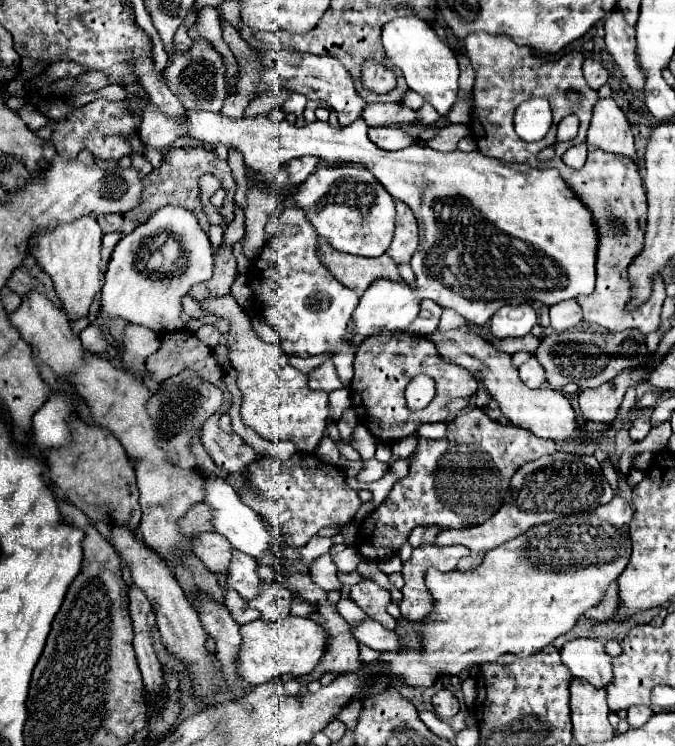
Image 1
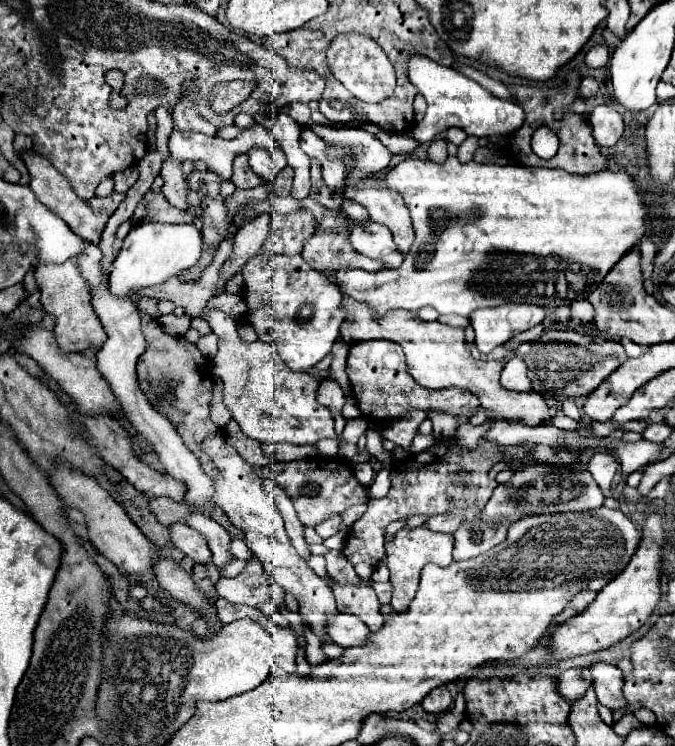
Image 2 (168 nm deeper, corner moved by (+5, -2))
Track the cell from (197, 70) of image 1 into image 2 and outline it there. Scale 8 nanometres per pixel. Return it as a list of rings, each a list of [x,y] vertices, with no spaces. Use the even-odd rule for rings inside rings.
[[[182,97],[182,101],[174,107],[172,111],[172,121],[174,121],[174,131],[198,131],[204,135],[216,135],[216,127],[208,121],[204,121],[196,113],[196,105],[192,97]]]

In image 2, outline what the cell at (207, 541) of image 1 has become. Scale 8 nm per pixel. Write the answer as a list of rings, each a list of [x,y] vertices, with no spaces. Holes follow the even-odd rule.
[[[174,523],[174,527],[168,527],[168,531],[170,531],[172,543],[196,563],[208,563],[212,559],[212,553],[206,545],[204,535],[198,533],[196,529],[184,523]]]

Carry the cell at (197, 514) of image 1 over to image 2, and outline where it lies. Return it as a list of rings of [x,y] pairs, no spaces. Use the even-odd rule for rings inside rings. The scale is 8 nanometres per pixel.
[[[150,497],[150,511],[156,515],[156,519],[162,525],[170,525],[170,523],[184,523],[186,515],[190,513],[190,509],[182,503],[176,503],[170,497]]]

